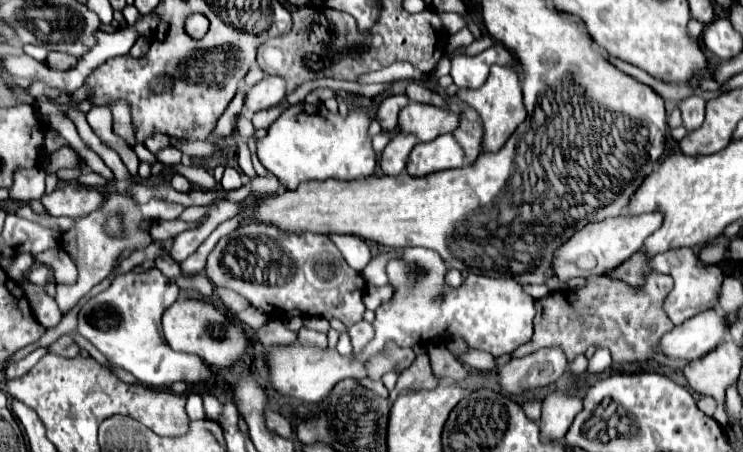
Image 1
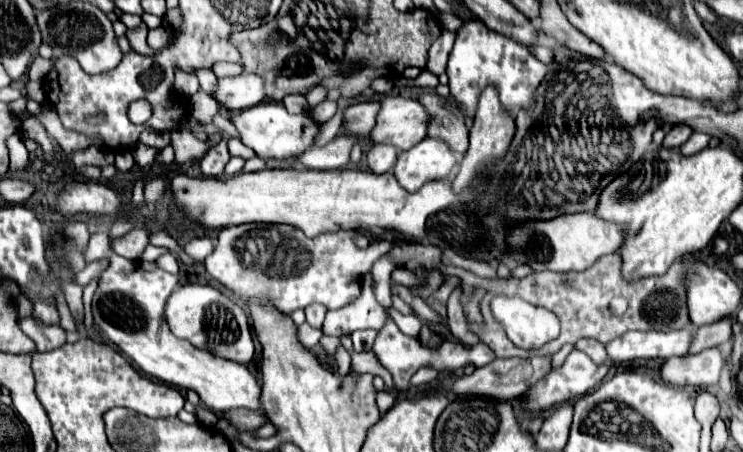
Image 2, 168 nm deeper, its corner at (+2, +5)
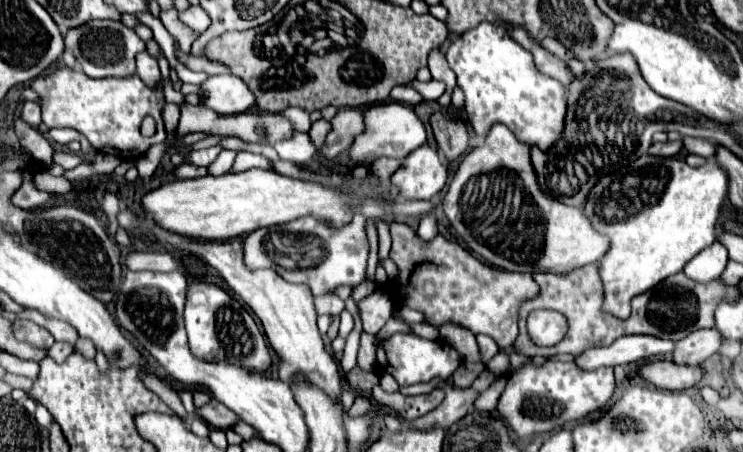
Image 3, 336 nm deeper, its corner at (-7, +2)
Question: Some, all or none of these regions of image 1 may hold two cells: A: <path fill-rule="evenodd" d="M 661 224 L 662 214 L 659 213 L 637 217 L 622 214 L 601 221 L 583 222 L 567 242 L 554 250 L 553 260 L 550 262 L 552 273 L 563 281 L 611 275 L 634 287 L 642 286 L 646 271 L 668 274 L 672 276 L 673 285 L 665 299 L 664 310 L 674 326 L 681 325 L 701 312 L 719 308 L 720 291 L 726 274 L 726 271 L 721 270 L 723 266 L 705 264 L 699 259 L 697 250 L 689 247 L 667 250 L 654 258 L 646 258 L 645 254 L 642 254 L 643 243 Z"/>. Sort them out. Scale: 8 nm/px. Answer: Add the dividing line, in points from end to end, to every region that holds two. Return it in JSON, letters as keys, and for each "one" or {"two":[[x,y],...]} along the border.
{"A":{"two":[[640,251],[637,250],[608,274]]}}

